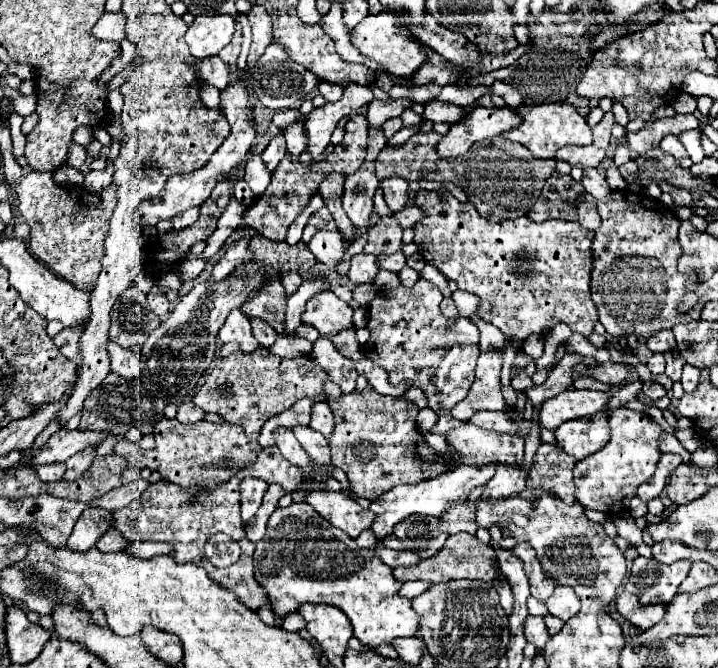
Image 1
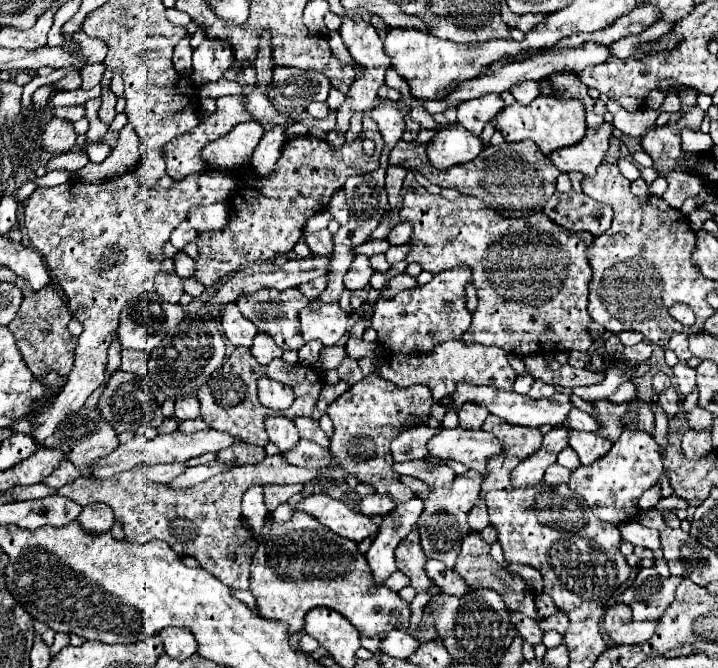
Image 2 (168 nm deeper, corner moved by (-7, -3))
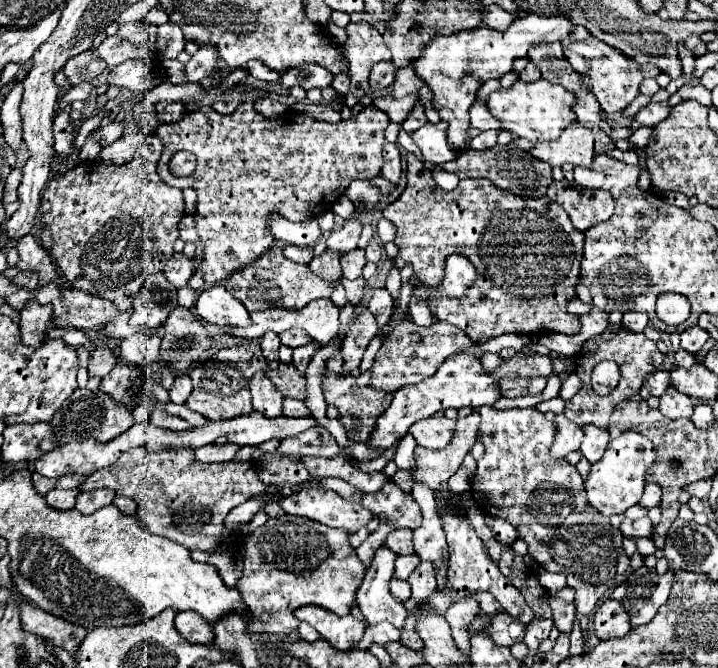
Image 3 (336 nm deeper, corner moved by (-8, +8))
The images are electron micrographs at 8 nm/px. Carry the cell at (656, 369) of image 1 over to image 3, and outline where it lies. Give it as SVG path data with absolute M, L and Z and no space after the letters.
M666 369L654 371L640 389L642 399L648 399L650 395L656 395L656 397L664 395L664 391L668 389L668 383L670 383L670 371L666 371Z

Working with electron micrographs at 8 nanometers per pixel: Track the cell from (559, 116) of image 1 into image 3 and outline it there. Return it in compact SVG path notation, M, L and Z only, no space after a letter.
M544 79L534 83L516 81L510 89L500 89L488 97L488 109L502 123L502 129L530 141L552 141L560 137L568 125L576 123L576 113L572 109L574 103L574 93L566 91L562 85L550 85Z

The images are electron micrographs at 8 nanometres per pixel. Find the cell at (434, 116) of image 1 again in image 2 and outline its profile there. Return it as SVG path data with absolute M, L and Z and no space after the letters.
M485 94L481 98L463 102L457 110L457 122L467 128L471 134L479 136L483 126L497 116L497 112L503 108L503 100L499 94Z

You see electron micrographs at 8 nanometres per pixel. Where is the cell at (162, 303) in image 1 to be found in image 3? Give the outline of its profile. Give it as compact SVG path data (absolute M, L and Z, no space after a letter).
M176 253L176 255L172 255L172 257L166 261L166 265L164 265L164 275L166 275L166 279L168 279L172 285L176 285L176 289L178 289L178 287L188 285L188 279L190 279L192 273L194 273L192 269L194 269L192 259L186 257L186 255L182 255L182 253Z

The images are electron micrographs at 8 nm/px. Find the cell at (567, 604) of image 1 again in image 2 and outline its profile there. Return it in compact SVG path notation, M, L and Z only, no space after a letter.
M559 610L557 614L553 614L551 618L543 618L543 620L539 620L539 628L541 628L543 632L555 630L555 632L559 632L559 634L565 634L567 626L569 626L569 620L567 620L567 614L565 614L563 610Z

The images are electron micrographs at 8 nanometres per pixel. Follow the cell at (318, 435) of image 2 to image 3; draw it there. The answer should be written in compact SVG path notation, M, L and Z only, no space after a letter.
M290 397L284 399L284 415L286 417L312 417L308 407L304 405L304 401L290 399Z

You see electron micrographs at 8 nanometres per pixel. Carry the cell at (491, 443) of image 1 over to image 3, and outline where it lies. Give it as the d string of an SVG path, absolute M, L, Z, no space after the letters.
M434 415L434 417L428 417L428 419L412 425L408 433L414 435L414 439L418 441L420 447L444 449L452 441L454 429L456 429L456 421L454 419Z

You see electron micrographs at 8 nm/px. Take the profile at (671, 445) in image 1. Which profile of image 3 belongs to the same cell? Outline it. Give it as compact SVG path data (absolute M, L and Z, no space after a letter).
M554 397L554 399L542 401L542 403L538 403L538 405L536 405L536 409L538 409L538 411L542 411L542 413L546 413L546 411L552 411L554 415L558 415L558 413L564 413L564 407L566 407L566 401L564 401L562 397Z

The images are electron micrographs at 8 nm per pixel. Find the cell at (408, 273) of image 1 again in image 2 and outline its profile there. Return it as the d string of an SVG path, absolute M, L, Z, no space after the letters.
M401 272L401 274L391 276L391 278L387 280L387 290L385 290L381 296L383 296L383 298L393 298L397 292L407 290L407 288L415 288L415 286L417 286L417 280L415 280L413 276L409 276L409 274Z

